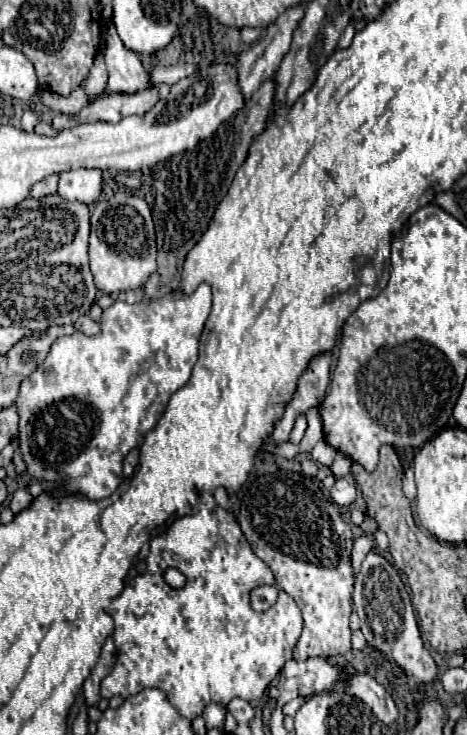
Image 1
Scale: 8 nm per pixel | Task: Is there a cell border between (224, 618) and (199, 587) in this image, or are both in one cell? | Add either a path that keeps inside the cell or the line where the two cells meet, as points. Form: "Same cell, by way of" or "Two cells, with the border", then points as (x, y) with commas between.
Same cell, by way of (202, 594)

